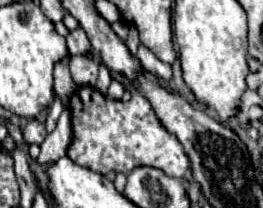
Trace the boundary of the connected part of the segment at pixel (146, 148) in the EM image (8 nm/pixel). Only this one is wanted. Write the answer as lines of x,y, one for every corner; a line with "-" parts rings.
78,87
70,99
70,111
74,137
68,147
68,157
90,171
102,175
108,171
130,173
138,165
150,165
180,179
190,169
190,159
182,143
162,125
148,99
140,93
132,93
132,99
124,103
106,99
92,87

